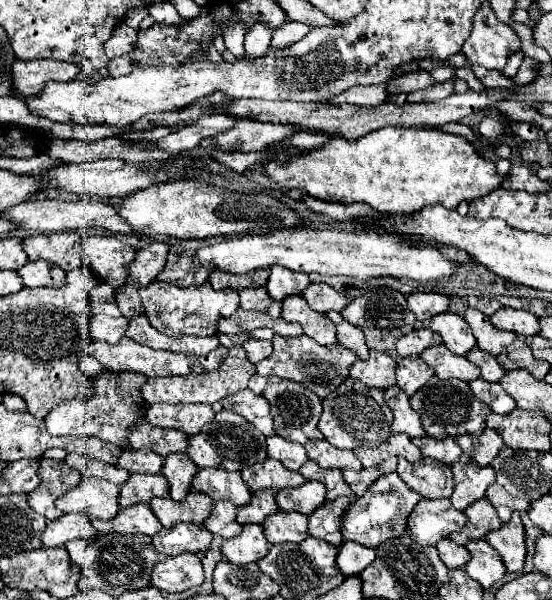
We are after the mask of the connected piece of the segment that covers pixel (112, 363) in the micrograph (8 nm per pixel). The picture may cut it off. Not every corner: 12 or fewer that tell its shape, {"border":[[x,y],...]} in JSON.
{"border":[[128,337],[90,343],[108,371],[170,377],[214,371],[226,347],[194,357],[154,351]]}

